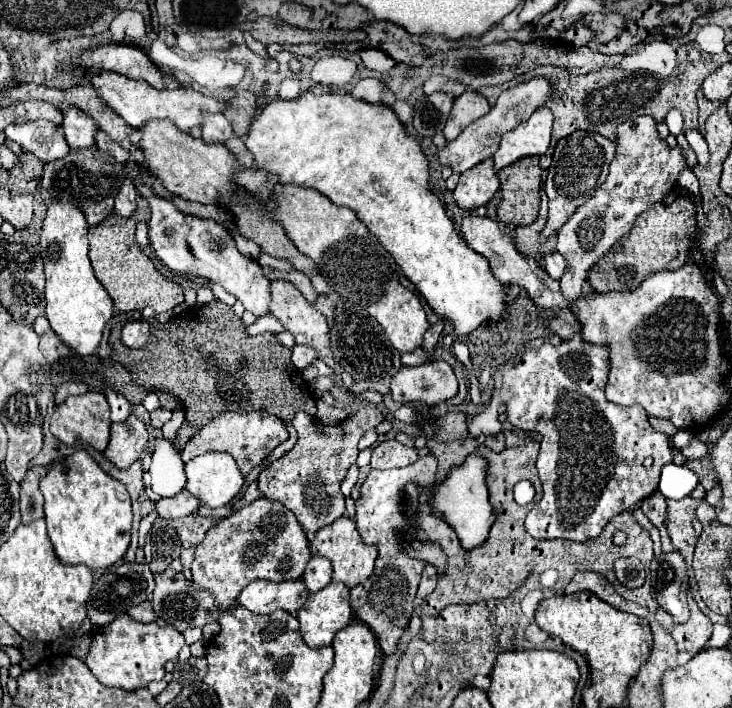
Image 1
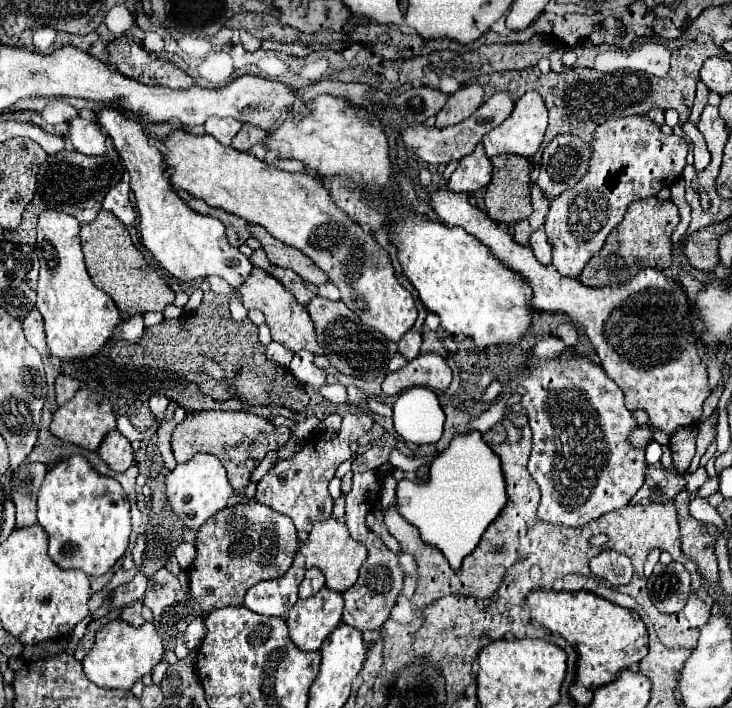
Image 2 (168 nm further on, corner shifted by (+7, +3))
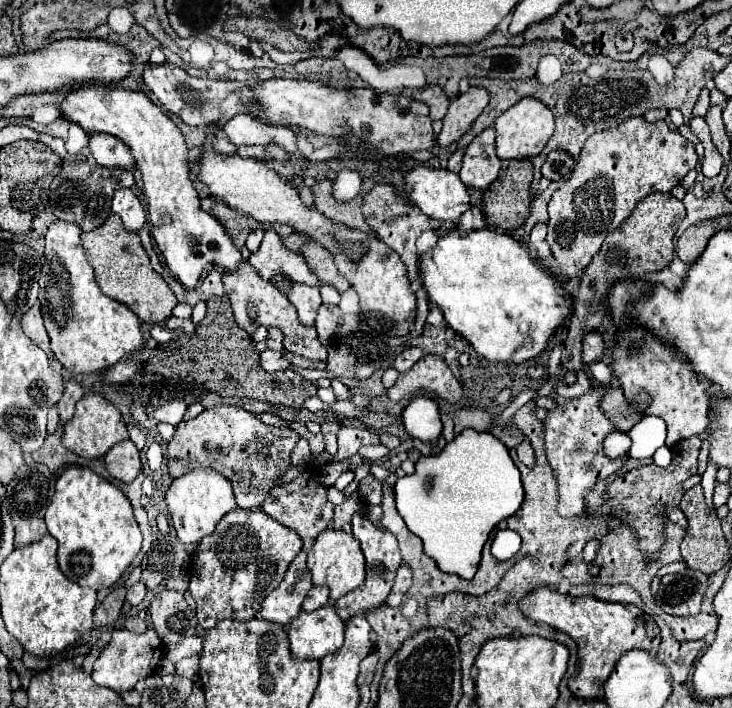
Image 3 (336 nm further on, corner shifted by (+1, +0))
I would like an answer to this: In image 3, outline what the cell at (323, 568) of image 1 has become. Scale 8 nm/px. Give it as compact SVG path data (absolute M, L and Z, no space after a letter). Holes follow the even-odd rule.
M313 587L303 601L303 609L315 611L315 609L327 605L327 603L329 603L329 589L327 587Z

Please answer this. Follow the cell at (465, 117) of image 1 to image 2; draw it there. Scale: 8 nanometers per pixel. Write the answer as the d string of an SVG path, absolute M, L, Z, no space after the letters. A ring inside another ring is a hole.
M467 84L449 96L443 110L437 114L437 128L447 128L469 118L483 104L483 88L479 84Z

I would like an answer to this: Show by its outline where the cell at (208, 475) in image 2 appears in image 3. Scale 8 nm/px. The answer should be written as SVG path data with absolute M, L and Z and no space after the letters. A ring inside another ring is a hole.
M195 469L191 473L175 479L171 483L171 487L167 489L165 503L167 503L169 515L171 515L171 523L177 531L177 537L185 545L199 543L203 537L211 535L215 531L215 525L221 521L221 517L227 515L229 511L237 509L231 483L213 469Z

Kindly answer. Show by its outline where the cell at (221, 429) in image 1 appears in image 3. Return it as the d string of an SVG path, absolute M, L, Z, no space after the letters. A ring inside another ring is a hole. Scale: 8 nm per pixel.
M217 405L175 427L173 439L167 443L167 467L173 479L183 477L191 469L211 467L231 481L237 507L255 511L291 467L289 457L297 441L299 435L289 427L265 425L255 413L235 405Z

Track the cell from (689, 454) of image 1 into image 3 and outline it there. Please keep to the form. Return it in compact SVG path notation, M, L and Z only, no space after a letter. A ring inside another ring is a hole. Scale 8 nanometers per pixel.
M695 435L691 439L675 443L671 447L673 459L671 459L671 465L667 469L661 469L655 463L651 463L651 465L631 469L629 473L617 477L615 481L611 481L605 487L605 493L603 493L605 505L603 505L603 509L599 509L595 513L585 511L585 517L591 523L599 523L601 519L609 519L611 515L619 517L621 523L629 525L633 529L633 533L637 535L637 543L639 543L639 549L645 553L645 559L655 561L659 557L661 545L665 541L665 531L663 531L665 513L661 511L661 507L669 507L669 509L679 507L679 501L681 501L683 493L685 493L683 481L697 473L699 449L701 449L701 439Z

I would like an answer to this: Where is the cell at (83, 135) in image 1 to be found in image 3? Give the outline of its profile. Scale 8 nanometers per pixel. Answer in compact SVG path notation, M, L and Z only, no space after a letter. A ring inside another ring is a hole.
M97 133L97 135L91 135L89 143L91 143L89 145L91 155L101 167L115 167L115 169L119 167L127 171L135 167L131 149L121 139L107 133Z

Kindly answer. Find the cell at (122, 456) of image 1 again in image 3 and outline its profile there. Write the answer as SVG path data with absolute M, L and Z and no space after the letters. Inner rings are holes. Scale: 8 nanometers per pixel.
M123 441L111 447L105 455L105 467L115 479L131 483L141 473L141 457L133 441Z

